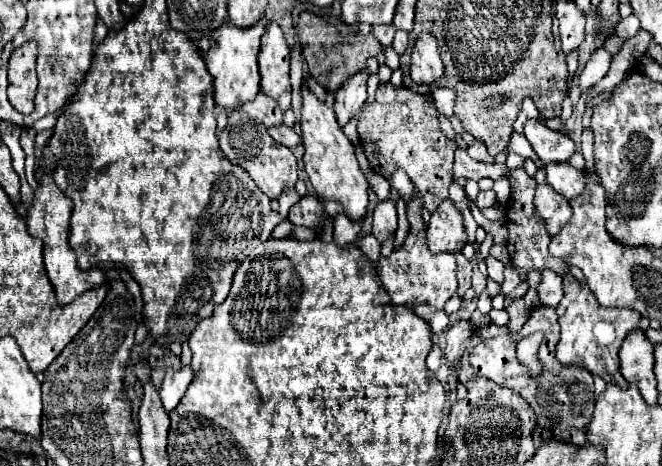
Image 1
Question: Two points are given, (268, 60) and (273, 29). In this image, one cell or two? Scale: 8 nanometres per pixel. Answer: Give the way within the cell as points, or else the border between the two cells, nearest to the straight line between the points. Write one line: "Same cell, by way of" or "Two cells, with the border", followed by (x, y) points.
Same cell, by way of (272, 45)

